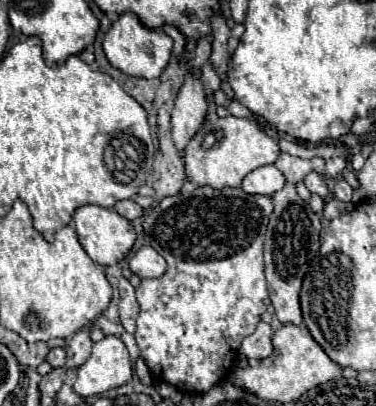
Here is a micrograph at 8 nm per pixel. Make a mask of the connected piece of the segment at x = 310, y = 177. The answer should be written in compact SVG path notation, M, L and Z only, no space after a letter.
M311 172L311 174L307 174L303 182L305 182L305 186L307 186L307 190L309 190L309 192L313 192L313 194L319 194L321 198L325 198L325 196L329 194L329 186L327 186L325 178L323 178L321 174L317 174L317 172Z

